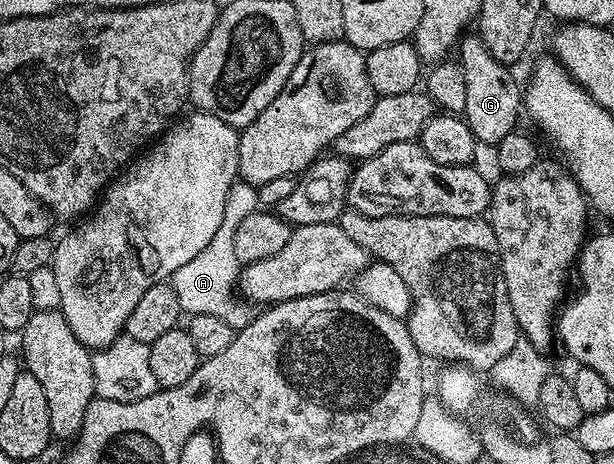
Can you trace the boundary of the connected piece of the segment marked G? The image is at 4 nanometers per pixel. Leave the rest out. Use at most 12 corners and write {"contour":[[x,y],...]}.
{"contour":[[479,34],[458,44],[477,144],[517,130],[522,87]]}

